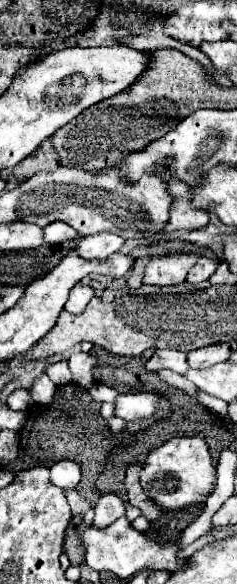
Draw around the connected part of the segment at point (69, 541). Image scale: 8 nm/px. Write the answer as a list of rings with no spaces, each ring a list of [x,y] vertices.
[[[79,520],[69,524],[67,536],[65,536],[65,546],[63,548],[65,548],[71,564],[81,564],[83,562],[83,544],[79,540]]]

